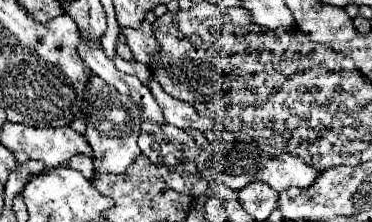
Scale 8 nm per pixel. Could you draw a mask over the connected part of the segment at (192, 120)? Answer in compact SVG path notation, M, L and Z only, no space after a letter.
M152 79L148 87L150 87L156 103L160 105L166 123L170 123L170 125L174 125L174 127L180 127L180 129L198 129L200 133L214 131L214 129L216 129L214 119L210 119L210 117L200 117L192 105L188 105L188 103L184 103L184 101L178 101L178 99L174 99L172 95L168 95L168 93L160 87L160 83L158 83L156 79Z

